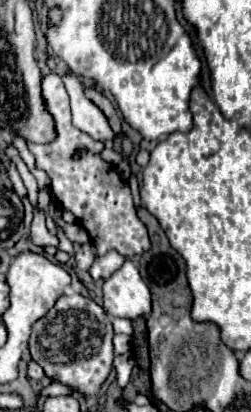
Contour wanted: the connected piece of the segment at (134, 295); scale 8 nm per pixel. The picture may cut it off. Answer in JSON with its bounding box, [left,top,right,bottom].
[104,260,150,318]

